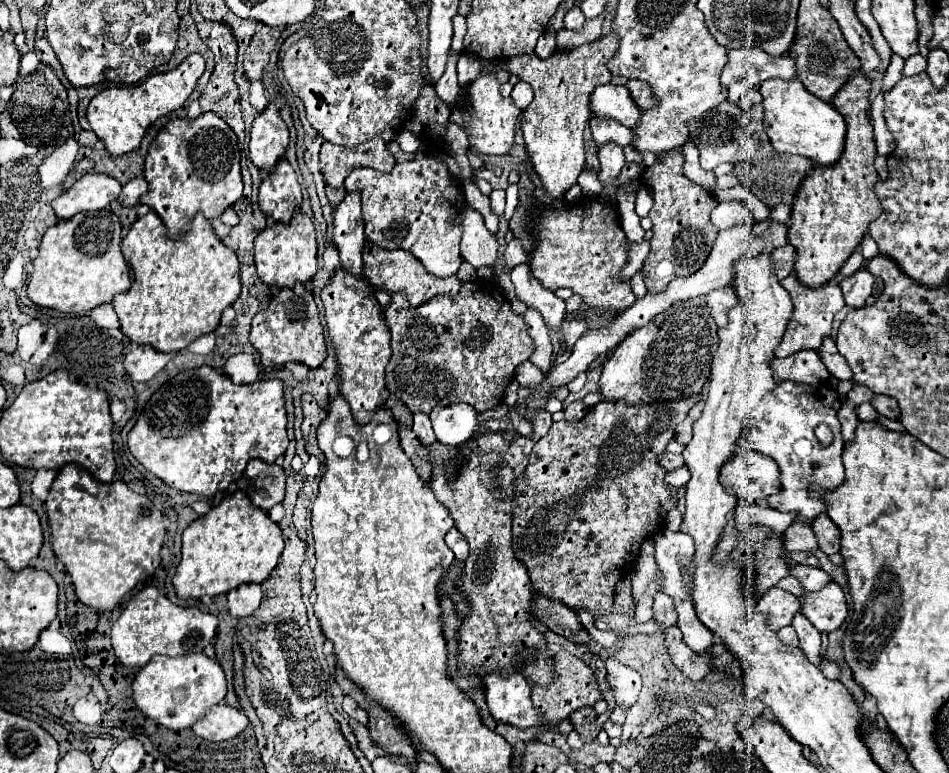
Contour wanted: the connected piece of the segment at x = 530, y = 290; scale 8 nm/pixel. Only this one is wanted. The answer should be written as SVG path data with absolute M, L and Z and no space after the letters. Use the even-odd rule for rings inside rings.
M521 263L517 265L513 271L511 271L511 279L513 279L513 285L515 285L515 291L517 291L517 297L527 303L529 307L537 309L545 323L551 327L551 329L559 329L561 327L561 321L565 317L565 301L559 299L553 291L545 289L531 273L529 265L527 263Z

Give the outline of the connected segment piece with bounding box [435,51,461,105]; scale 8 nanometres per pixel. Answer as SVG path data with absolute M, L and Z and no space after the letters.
M451 51L449 59L447 59L447 69L445 69L445 73L441 75L441 79L439 79L437 85L435 85L437 95L439 95L445 103L449 103L449 105L455 103L455 99L457 99L457 95L459 95L459 91L461 91L461 87L459 87L459 83L457 83L457 59L459 59L459 53L453 53L453 51Z

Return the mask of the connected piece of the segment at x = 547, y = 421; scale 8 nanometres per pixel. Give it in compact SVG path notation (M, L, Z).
M539 411L539 413L533 417L531 423L533 423L533 427L535 427L535 433L545 433L545 435L547 435L547 431L549 431L553 419L551 419L551 413Z

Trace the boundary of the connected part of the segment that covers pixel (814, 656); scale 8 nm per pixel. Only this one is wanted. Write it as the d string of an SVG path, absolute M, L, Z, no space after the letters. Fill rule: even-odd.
M797 613L793 617L793 629L799 635L799 649L801 653L807 657L807 661L811 665L815 665L817 669L821 667L821 633L817 633L817 629L813 629L803 617L801 613Z

